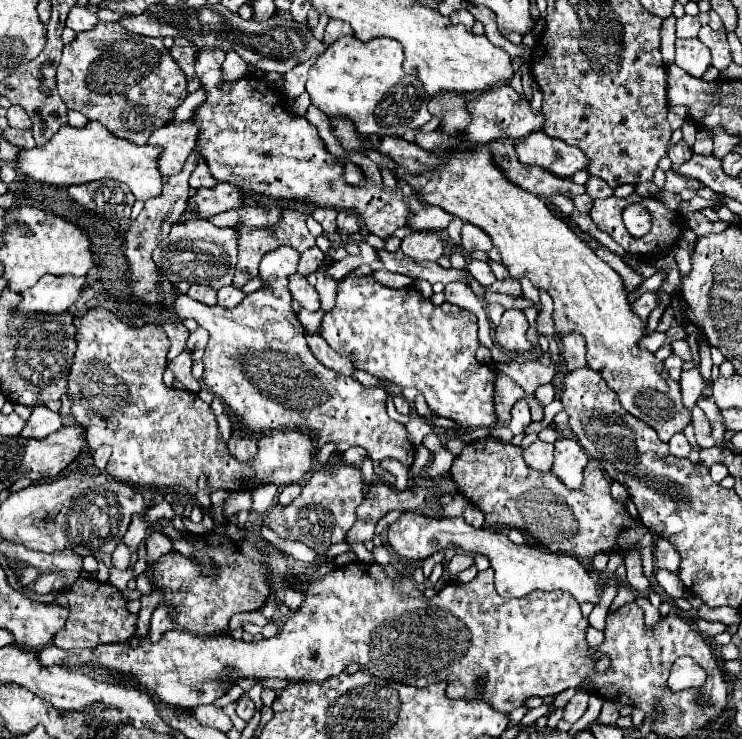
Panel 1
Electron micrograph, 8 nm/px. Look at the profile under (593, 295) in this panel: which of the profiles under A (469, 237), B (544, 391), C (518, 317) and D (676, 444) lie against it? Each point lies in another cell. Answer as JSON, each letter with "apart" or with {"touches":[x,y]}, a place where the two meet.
{"A":{"touches":[481,230]},"B":"apart","C":"apart","D":{"touches":[674,434]}}

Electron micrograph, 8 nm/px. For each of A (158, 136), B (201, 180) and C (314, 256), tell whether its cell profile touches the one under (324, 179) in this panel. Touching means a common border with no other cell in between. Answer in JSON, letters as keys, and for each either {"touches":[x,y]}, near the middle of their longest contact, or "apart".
{"A":{"touches":[197,130]},"B":{"touches":[208,169]},"C":"apart"}

